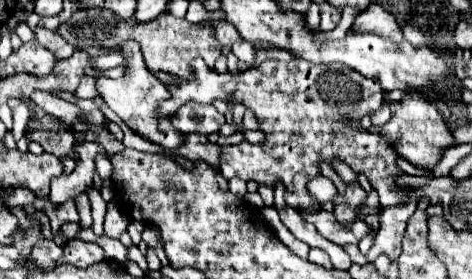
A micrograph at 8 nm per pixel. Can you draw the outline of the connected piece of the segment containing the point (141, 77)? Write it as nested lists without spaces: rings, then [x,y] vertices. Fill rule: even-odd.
[[[124,41],[118,45],[118,49],[124,53],[124,75],[120,79],[110,79],[110,77],[104,77],[102,73],[96,75],[96,89],[98,89],[98,95],[108,103],[108,107],[130,127],[134,129],[138,135],[142,135],[144,139],[152,141],[152,143],[158,143],[158,145],[164,145],[168,149],[176,149],[182,145],[182,135],[180,131],[176,131],[170,123],[168,117],[162,117],[158,113],[158,103],[162,99],[168,99],[170,93],[166,89],[166,85],[162,81],[158,81],[146,67],[144,59],[142,59],[142,53],[140,53],[140,45],[136,41]]]

